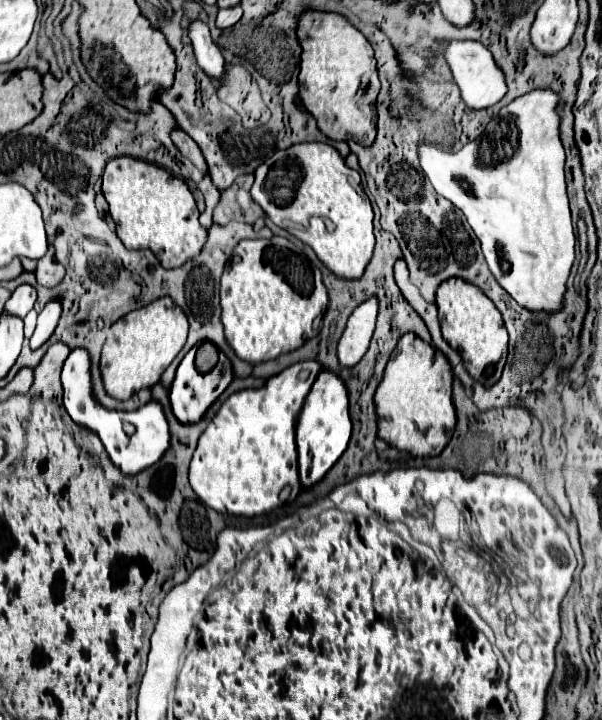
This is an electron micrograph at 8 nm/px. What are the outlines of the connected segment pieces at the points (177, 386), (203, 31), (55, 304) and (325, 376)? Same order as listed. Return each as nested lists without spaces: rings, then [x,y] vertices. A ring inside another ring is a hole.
[[[188,353],[170,387],[169,399],[172,411],[180,423],[196,423],[206,413],[206,409],[218,399],[218,395],[232,381],[232,371],[216,365],[210,373],[198,373],[194,367],[194,355]]]
[[[200,19],[192,21],[188,25],[188,37],[192,41],[196,61],[204,69],[204,73],[220,79],[220,75],[224,73],[224,57],[222,57],[220,49],[214,45],[210,31],[208,31],[208,25]]]
[[[54,297],[46,303],[46,307],[42,309],[42,313],[38,315],[38,325],[34,335],[30,337],[30,347],[38,349],[42,343],[48,341],[48,337],[52,335],[52,331],[56,329],[56,323],[60,319],[60,297]]]
[[[320,371],[296,423],[298,475],[302,487],[312,487],[332,469],[332,465],[346,451],[350,433],[352,433],[352,421],[348,413],[348,391],[338,375],[334,375],[332,371]]]

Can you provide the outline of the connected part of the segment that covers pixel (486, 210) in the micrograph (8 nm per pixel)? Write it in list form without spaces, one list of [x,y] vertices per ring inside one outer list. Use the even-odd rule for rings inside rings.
[[[532,91],[524,97],[518,97],[516,101],[512,101],[510,105],[502,107],[498,117],[492,119],[484,133],[480,137],[476,137],[474,141],[470,141],[468,145],[464,145],[458,153],[448,153],[442,149],[436,149],[434,145],[422,145],[420,147],[420,167],[424,169],[426,177],[430,179],[430,183],[434,185],[434,189],[446,197],[448,201],[452,201],[468,219],[470,227],[474,229],[476,237],[482,243],[482,253],[488,261],[488,267],[492,271],[492,275],[498,279],[498,283],[522,305],[528,307],[530,311],[556,311],[562,305],[562,295],[566,291],[566,279],[574,261],[574,245],[576,245],[576,237],[572,231],[572,221],[570,221],[570,209],[568,209],[568,197],[566,197],[566,181],[564,181],[564,149],[558,137],[558,123],[560,117],[556,113],[556,103],[558,103],[558,95],[554,91]]]

